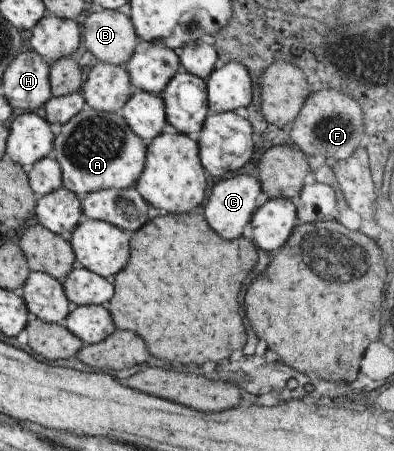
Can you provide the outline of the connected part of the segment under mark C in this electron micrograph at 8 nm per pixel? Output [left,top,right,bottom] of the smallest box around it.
[205,175,263,239]

